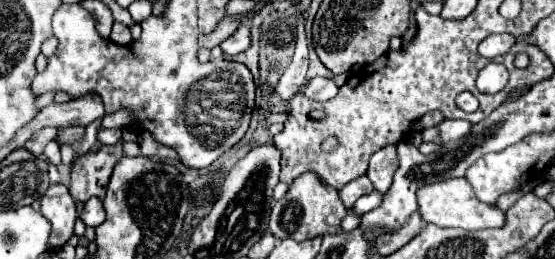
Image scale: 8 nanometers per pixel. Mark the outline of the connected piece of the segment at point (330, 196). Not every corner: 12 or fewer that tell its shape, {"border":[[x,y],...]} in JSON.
{"border":[[316,172],[274,204],[270,232],[298,242],[336,234],[346,208]]}

